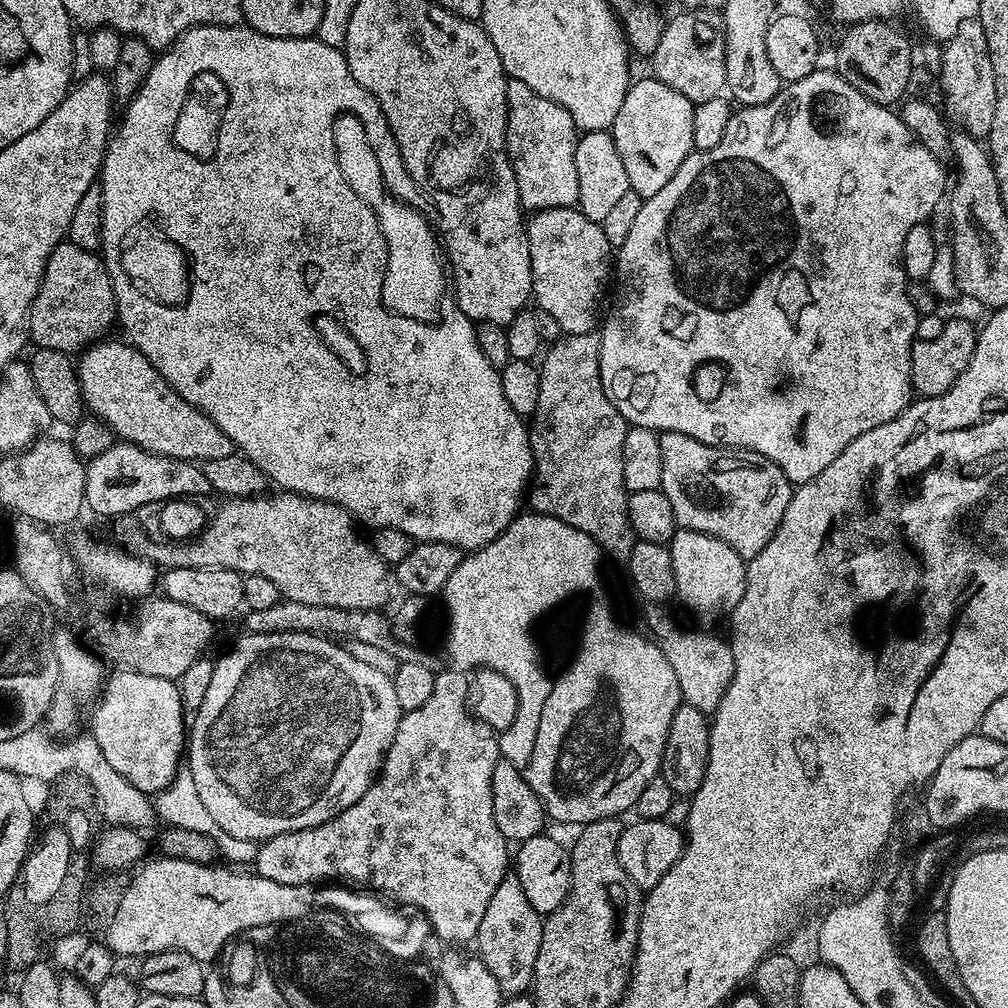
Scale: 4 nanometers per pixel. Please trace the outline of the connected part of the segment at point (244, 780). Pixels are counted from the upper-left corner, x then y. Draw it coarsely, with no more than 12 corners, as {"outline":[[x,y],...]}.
{"outline":[[254,632],[186,740],[239,840],[317,828],[376,779],[392,677]]}

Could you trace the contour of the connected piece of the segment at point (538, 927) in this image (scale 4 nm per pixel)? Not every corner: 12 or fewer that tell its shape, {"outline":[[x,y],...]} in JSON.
{"outline":[[504,876],[474,947],[505,997],[525,995],[541,913]]}

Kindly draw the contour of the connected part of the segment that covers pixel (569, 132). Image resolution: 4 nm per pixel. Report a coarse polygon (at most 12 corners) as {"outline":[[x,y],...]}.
{"outline":[[509,79],[508,157],[529,213],[578,205],[569,112]]}

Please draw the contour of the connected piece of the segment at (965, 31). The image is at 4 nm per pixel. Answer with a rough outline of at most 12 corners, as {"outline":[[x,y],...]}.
{"outline":[[979,20],[943,45],[942,108],[987,137],[994,69]]}

